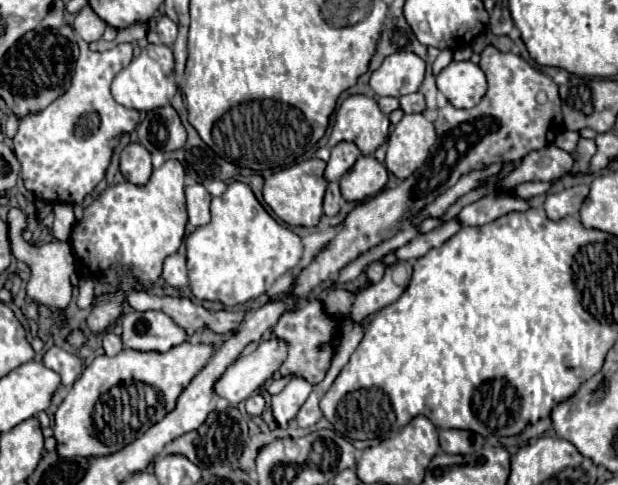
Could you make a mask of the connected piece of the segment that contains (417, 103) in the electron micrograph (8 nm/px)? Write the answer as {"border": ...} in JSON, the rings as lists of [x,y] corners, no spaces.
{"border":[[[420,91],[404,95],[404,97],[400,97],[400,107],[404,113],[424,113],[426,111],[424,95]]]}

